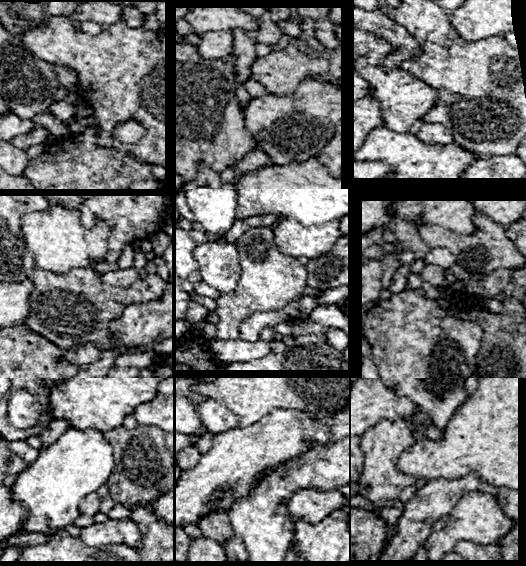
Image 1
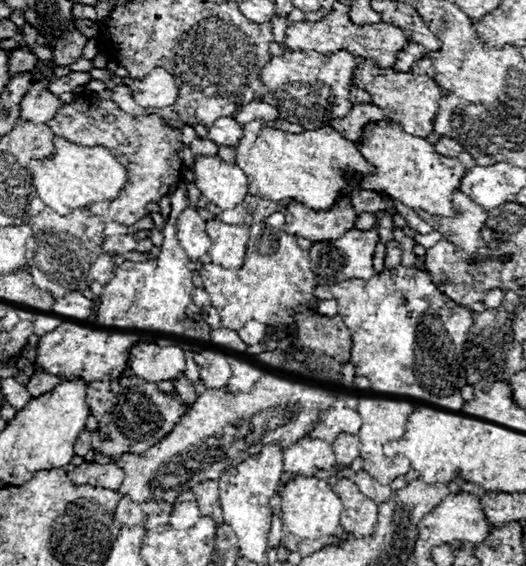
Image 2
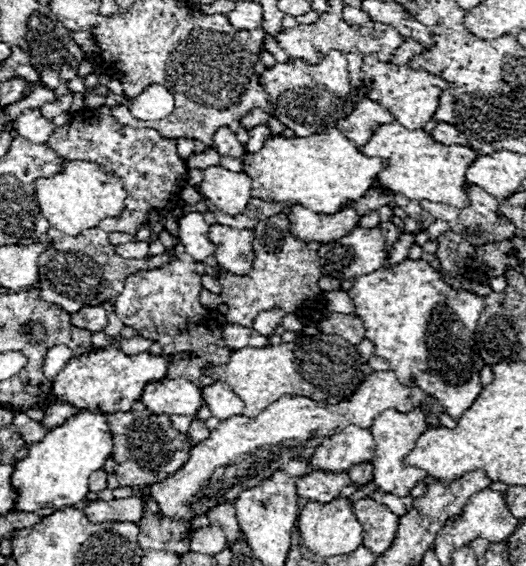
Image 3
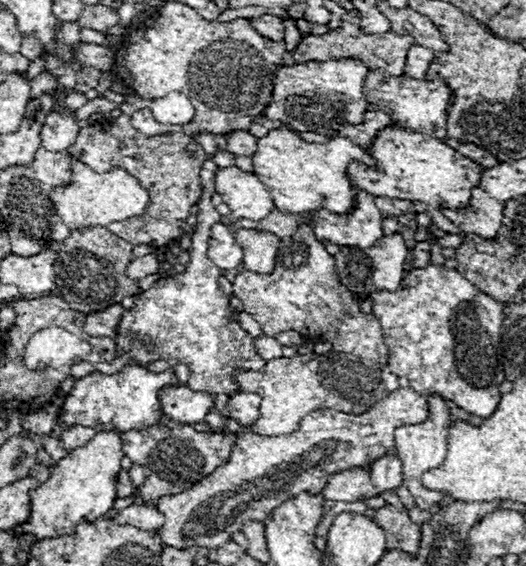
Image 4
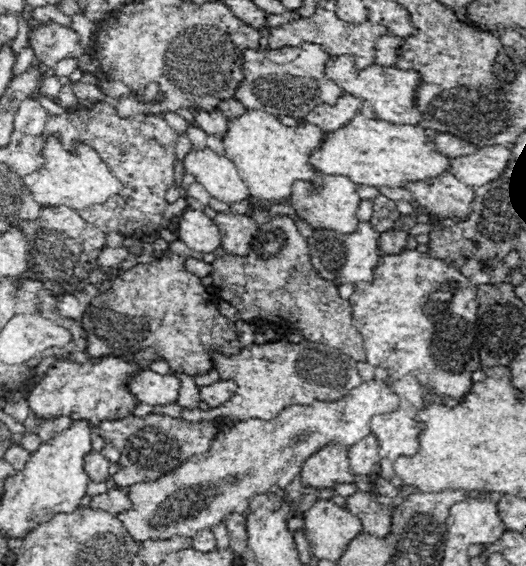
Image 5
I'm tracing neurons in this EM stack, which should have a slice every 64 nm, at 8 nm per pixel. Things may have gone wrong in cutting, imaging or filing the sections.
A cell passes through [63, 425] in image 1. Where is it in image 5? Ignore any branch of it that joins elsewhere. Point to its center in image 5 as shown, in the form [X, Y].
[48, 429]

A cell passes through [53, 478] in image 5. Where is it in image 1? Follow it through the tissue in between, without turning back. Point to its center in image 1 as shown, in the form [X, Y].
[81, 462]

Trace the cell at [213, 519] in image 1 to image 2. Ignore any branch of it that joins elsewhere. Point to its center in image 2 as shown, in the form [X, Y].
[207, 494]

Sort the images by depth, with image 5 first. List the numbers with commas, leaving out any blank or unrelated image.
5, 4, 2, 3, 1

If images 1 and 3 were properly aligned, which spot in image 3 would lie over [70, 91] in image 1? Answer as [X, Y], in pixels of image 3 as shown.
[98, 64]

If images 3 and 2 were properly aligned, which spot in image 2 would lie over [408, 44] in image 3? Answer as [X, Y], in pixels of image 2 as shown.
[417, 50]

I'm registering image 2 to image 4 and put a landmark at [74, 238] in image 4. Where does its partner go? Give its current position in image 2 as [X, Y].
[46, 210]

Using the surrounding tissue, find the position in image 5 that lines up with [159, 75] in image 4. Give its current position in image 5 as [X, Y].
[136, 62]

